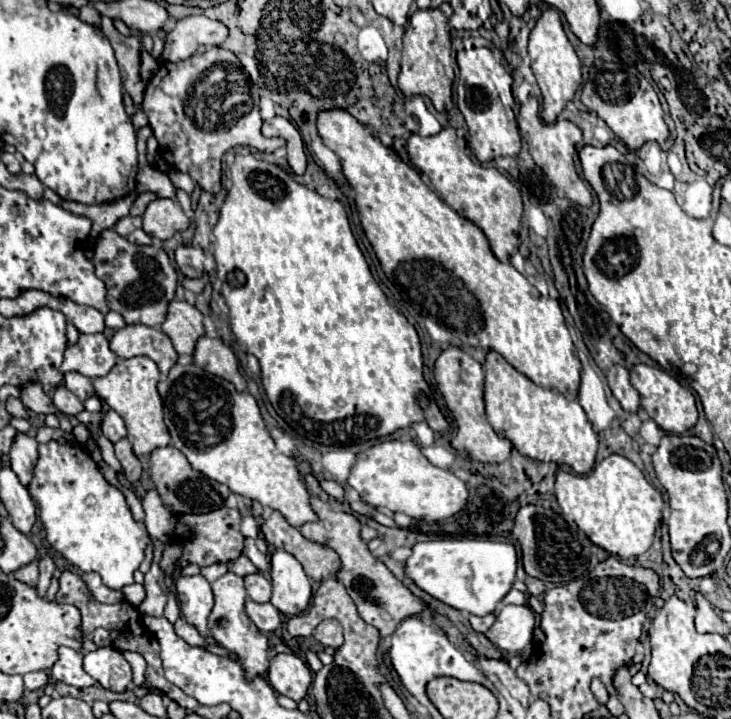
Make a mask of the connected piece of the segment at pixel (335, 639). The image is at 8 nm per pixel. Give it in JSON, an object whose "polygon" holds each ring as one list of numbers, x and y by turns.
{"polygon":[[326,620,322,624,316,626,314,630,314,638,322,644,322,646,330,646,330,648,340,648,344,642,342,636,342,626,336,620]]}

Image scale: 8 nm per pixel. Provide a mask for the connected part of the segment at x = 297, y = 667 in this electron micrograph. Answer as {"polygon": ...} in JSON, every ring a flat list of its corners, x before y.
{"polygon":[[278,654,270,660,268,682,278,694,284,694,294,702,300,702,308,692,308,686,312,682,312,672,300,656]]}

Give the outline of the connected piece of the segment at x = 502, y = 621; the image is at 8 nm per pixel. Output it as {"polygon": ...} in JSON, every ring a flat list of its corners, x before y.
{"polygon":[[504,606,504,610,498,614,492,628,486,630,486,638,498,646,500,650,506,650,506,654,518,654,532,642,534,632,534,612,528,606]]}

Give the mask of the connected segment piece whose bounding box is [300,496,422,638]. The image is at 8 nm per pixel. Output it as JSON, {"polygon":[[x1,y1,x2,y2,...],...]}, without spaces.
{"polygon":[[310,496,310,504,318,514,318,522,306,522,300,526,300,532,312,542,330,546,340,556,340,568,336,570,336,578,344,584,348,596,354,600,358,614,364,622,376,626,380,630,380,638,386,638,394,632,396,624,408,616,414,616,422,610,422,602,414,598,414,594,384,566,382,560,374,558,368,550,368,544,360,536,360,522,356,516,346,512,334,512,326,502,316,496]]}

